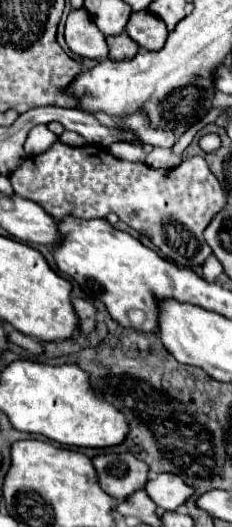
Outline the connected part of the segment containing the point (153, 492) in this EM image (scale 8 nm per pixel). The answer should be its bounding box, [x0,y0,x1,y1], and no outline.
[145,474,195,510]

